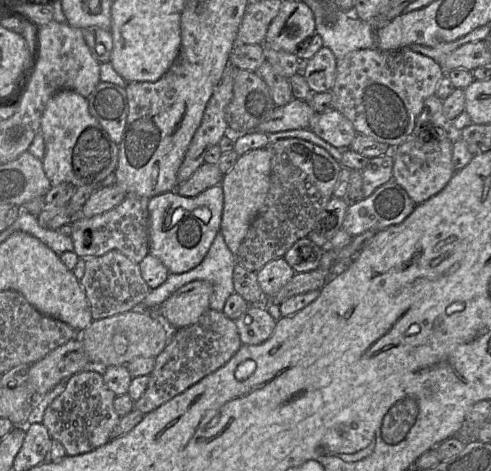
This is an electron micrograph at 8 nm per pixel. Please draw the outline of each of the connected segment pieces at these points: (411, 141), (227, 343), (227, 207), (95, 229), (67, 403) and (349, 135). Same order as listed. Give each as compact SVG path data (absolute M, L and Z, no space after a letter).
M458 134L432 140L422 140L412 135L390 152L393 158L393 179L418 205L439 193L450 181L455 169L452 163L452 145Z
M209 308L195 324L174 329L164 350L155 357L148 386L143 395L134 402L134 409L144 415L155 410L224 366L241 345L235 321L228 318L223 311Z
M271 143L264 148L251 150L238 157L234 166L221 182L224 205L220 231L230 251L236 256L248 229L264 205L270 187Z
M135 195L127 197L113 209L86 218L81 215L70 223L74 253L85 260L98 257L110 251L118 251L139 264L149 254L149 199Z
M81 371L70 377L65 390L48 406L42 424L50 437L64 446L67 455L92 452L110 441L110 435L120 421L114 409L116 397L105 384L102 371Z
M337 110L316 113L309 129L338 149L348 149L357 135L351 121Z

